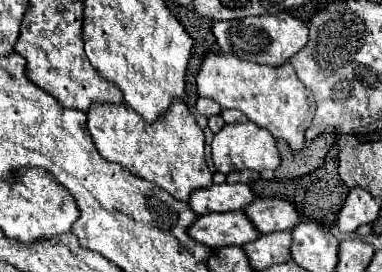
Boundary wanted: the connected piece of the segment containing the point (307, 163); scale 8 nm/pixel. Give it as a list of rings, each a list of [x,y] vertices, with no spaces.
[[[320,135],[314,141],[306,141],[306,145],[304,145],[302,151],[294,151],[294,149],[290,149],[286,145],[286,141],[278,141],[278,153],[280,153],[282,163],[274,171],[274,179],[252,183],[250,187],[252,187],[254,195],[256,197],[278,197],[278,199],[286,199],[286,201],[290,201],[296,207],[296,211],[302,217],[312,219],[312,221],[316,221],[320,225],[332,225],[338,219],[338,211],[340,211],[340,207],[342,207],[342,203],[346,199],[346,193],[350,191],[342,183],[342,179],[338,175],[338,147],[336,147],[336,137],[334,135]]]

